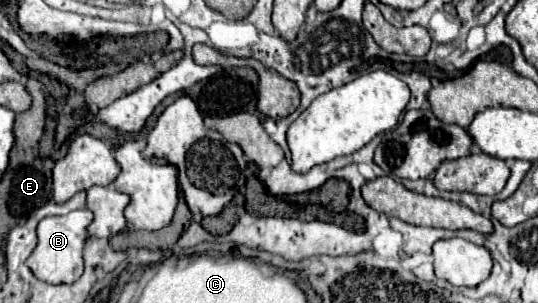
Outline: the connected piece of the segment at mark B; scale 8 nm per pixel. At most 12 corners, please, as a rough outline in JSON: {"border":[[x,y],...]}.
{"border":[[88,208],[46,216],[26,266],[48,284],[84,272]]}

